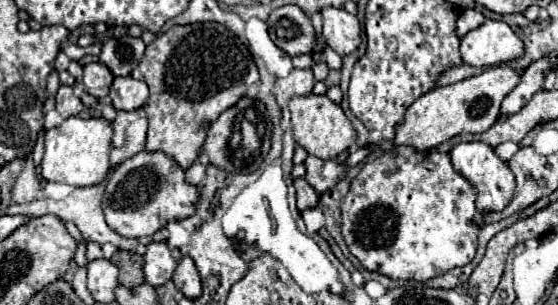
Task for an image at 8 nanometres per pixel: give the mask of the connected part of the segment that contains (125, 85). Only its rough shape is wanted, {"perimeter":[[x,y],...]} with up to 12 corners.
{"perimeter":[[115,77],[109,97],[115,109],[135,111],[149,89],[133,77]]}

